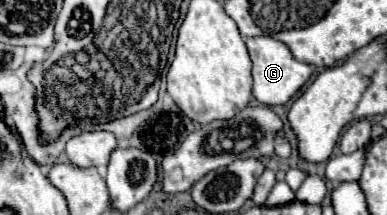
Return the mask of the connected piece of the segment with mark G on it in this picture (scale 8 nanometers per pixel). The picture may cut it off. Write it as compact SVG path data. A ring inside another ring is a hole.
M249 37L247 49L253 61L253 95L263 105L285 105L311 77L313 67L309 63L297 61L285 43L271 37Z

